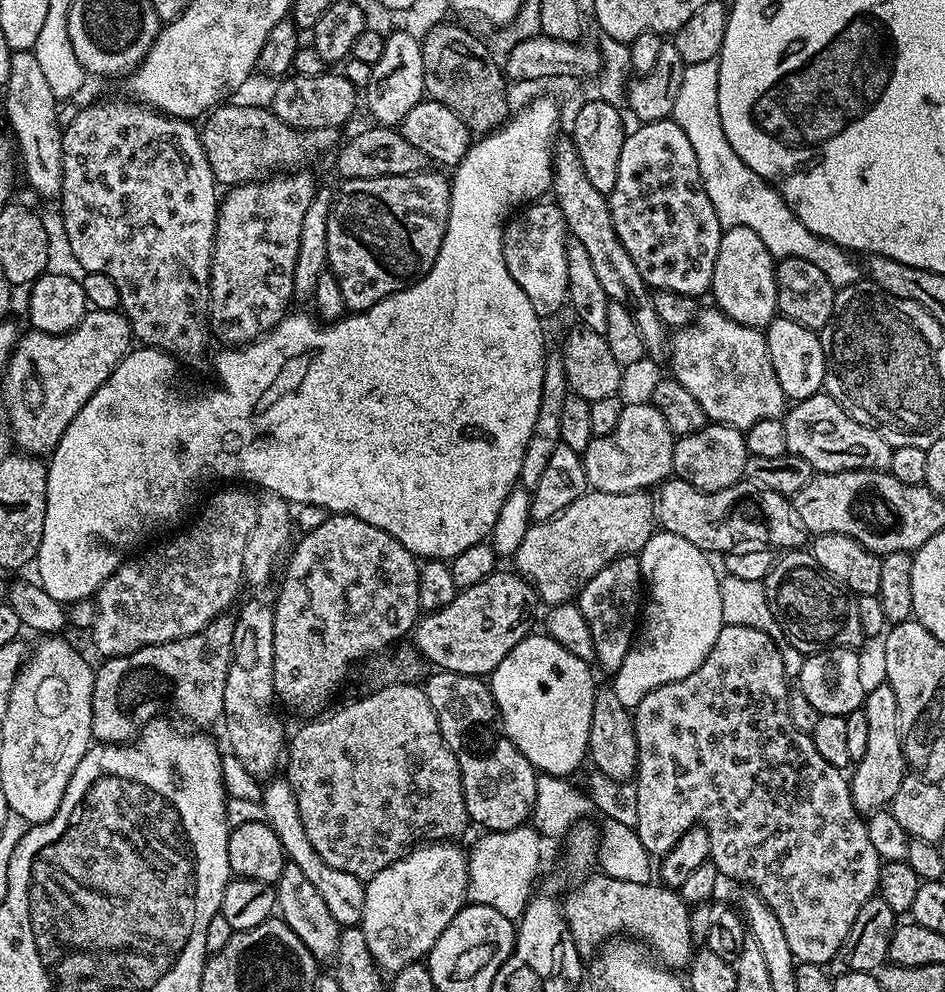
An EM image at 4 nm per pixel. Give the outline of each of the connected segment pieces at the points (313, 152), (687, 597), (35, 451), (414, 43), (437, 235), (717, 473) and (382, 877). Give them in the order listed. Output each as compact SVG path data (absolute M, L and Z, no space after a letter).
M224 102L211 109L203 117L204 128L202 124L199 129L206 162L210 162L217 185L250 184L281 170L303 169L311 160L318 159L320 152L331 153L341 143L339 128L292 128L267 107L232 103Z
M657 530L652 533L652 537L638 554L638 559L640 578L646 585L646 603L642 608L642 623L622 666L610 680L614 694L618 694L622 706L626 706L629 710L634 710L638 702L642 702L642 698L650 694L650 690L658 686L666 686L670 682L678 682L686 678L686 674L694 674L694 670L698 670L698 666L706 662L706 654L710 654L718 634L725 625L722 618L721 577L716 576L715 566L708 561L711 560L709 553L694 546L694 542L686 542L686 538L678 538L678 534Z
M89 310L82 318L82 322L74 326L72 332L48 334L35 330L25 331L16 344L16 349L12 351L7 372L2 376L5 400L3 403L8 409L11 443L19 451L27 452L29 456L47 457L56 449L56 444L62 438L66 426L70 426L78 410L95 394L98 386L102 386L102 382L110 378L120 359L128 355L133 344L132 327L120 310L115 312Z
M392 32L384 36L384 45L382 46L382 58L372 65L370 82L367 88L363 89L362 100L368 103L368 112L373 116L375 123L380 126L399 126L402 118L418 106L420 100L425 99L424 75L422 74L422 50L420 49L420 40L412 37L408 32Z
M425 170L415 172L413 176L383 176L382 178L362 178L361 180L344 180L341 183L339 192L335 193L332 201L332 209L330 210L330 218L326 222L326 246L328 247L328 268L334 274L334 278L338 278L338 286L342 286L342 298L346 302L348 312L364 312L370 306L374 306L382 298L386 298L395 292L406 290L415 284L417 280L421 280L431 268L438 258L438 250L442 250L442 238L446 234L446 226L448 225L448 215L450 214L450 198L452 190L450 180L447 175L443 176L443 171Z
M709 422L702 430L694 430L694 434L686 434L676 440L672 470L677 480L690 482L690 486L703 492L717 492L726 490L726 486L739 484L744 479L748 458L741 429Z
M424 842L412 849L398 862L378 870L378 874L367 877L366 910L358 927L366 934L366 946L381 970L395 974L402 966L423 961L428 952L441 937L451 919L468 900L468 858L465 849L460 849L456 842Z

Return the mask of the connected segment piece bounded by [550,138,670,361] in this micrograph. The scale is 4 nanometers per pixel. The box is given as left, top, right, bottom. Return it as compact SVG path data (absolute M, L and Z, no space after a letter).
M560 138L555 141L552 154L552 186L550 192L551 195L556 195L553 196L554 203L562 210L562 218L566 222L570 235L578 238L578 242L582 242L582 246L586 246L586 250L590 253L590 262L594 265L598 283L602 286L602 290L606 290L609 301L626 306L626 310L630 310L630 318L634 318L634 323L638 326L638 334L642 334L647 359L649 361L651 359L667 361L670 356L670 329L668 325L662 322L662 318L658 318L658 310L654 310L652 292L647 282L642 278L642 274L638 274L638 266L634 266L630 254L626 254L626 246L622 246L622 242L614 230L614 222L608 209L607 195L599 192L593 183L586 178L586 170L582 170L582 158L578 158L578 150L571 139L564 138L563 140L563 138Z

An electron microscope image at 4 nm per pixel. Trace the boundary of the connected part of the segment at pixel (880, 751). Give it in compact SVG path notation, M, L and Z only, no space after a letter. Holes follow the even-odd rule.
M880 682L877 688L869 687L862 705L866 714L867 741L866 754L855 761L850 772L852 804L861 814L871 814L887 809L898 786L902 786L906 775L906 761L900 741L900 723L898 722L898 698L886 682ZM856 768L856 769L854 769Z

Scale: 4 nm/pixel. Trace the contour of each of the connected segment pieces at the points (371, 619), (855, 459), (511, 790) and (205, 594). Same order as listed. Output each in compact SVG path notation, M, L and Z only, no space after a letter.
M343 514L325 515L322 526L303 533L295 541L287 560L288 569L284 572L284 581L280 584L280 593L277 594L276 600L274 599L272 610L272 617L274 618L274 686L276 687L277 697L281 701L284 699L286 707L301 712L304 718L312 718L323 713L329 707L327 704L332 700L332 692L339 690L340 683L347 678L348 667L352 663L355 665L357 662L363 661L364 657L371 656L373 652L380 652L384 648L403 641L407 637L404 635L407 632L409 635L415 629L417 619L422 612L419 604L420 569L417 557L406 551L402 542L398 542L390 534L386 534L386 530L378 530L378 526L370 526L370 522L362 522L362 518L357 516Z
M817 394L795 401L785 411L782 419L789 454L806 458L813 473L845 472L859 468L883 472L890 466L892 445L885 442L882 434L878 434L870 426L854 422L854 418L850 418L850 414L846 414L844 407L832 396Z
M436 670L427 677L423 689L430 706L434 706L442 738L458 762L469 821L481 824L481 829L489 832L525 827L535 806L538 773L498 727L491 687L479 676Z
M244 486L224 487L228 488L222 489L221 492L214 493L213 496L205 502L204 509L202 509L202 504L202 507L199 509L199 512L201 511L200 517L198 517L192 525L190 525L191 523L187 525L187 528L189 527L188 532L177 531L175 534L172 534L177 534L177 536L170 537L165 544L160 544L157 548L150 549L149 552L141 551L139 554L136 554L141 554L141 556L133 555L131 558L125 560L124 563L120 565L119 570L114 574L110 574L110 578L106 578L106 582L96 591L94 597L96 602L96 621L92 629L90 629L90 636L92 636L93 642L96 643L97 650L101 652L101 657L125 656L134 650L142 650L151 644L165 644L171 640L177 640L183 636L189 636L195 632L200 632L213 618L215 618L215 616L227 613L229 609L231 609L228 607L231 606L232 599L239 594L240 588L242 589L242 581L244 578L242 553L246 550L246 538L250 534L250 530L254 530L257 497L255 495L251 496L251 494L247 492L249 489Z

